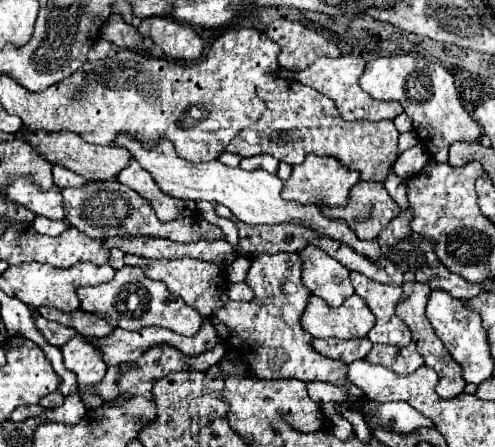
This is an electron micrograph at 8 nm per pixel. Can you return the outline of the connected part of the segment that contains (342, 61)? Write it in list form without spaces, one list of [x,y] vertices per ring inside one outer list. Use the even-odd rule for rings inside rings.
[[[352,54],[341,55],[340,58],[318,58],[310,68],[306,68],[304,72],[296,72],[294,78],[314,90],[318,90],[320,94],[328,96],[338,112],[342,114],[344,120],[354,122],[354,120],[370,120],[370,122],[378,122],[378,120],[394,120],[398,114],[404,112],[404,108],[398,102],[382,102],[372,98],[370,94],[366,94],[360,86],[358,86],[358,78],[364,70],[366,61],[360,56]]]

